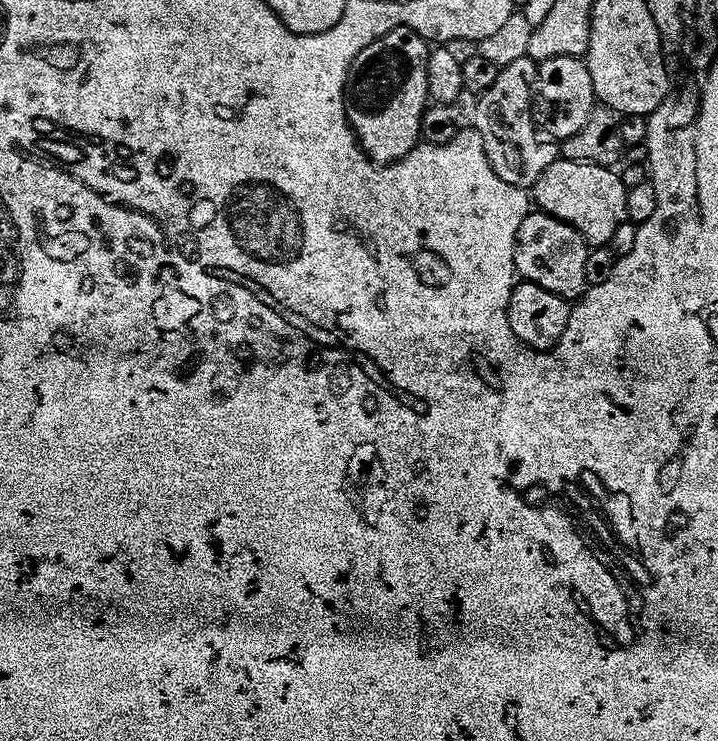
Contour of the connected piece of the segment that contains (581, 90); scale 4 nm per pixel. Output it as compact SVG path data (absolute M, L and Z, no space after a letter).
M550 56L537 69L536 99L533 120L537 129L549 139L563 142L578 134L590 120L597 105L596 91L587 63L581 57Z

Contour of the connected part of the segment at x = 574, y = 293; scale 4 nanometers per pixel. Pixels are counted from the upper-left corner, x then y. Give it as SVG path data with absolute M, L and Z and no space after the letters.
M539 210L529 211L528 217L516 235L516 271L529 284L542 286L550 294L558 294L564 300L576 302L588 291L586 262L590 245L574 226Z

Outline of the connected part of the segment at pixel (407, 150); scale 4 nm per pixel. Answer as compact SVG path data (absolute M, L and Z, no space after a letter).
M400 28L375 40L362 54L352 57L348 75L348 91L344 94L344 105L348 111L348 124L360 139L360 145L371 160L381 166L397 164L406 158L421 143L422 118L430 106L428 95L428 54L430 44L418 33L408 28Z

